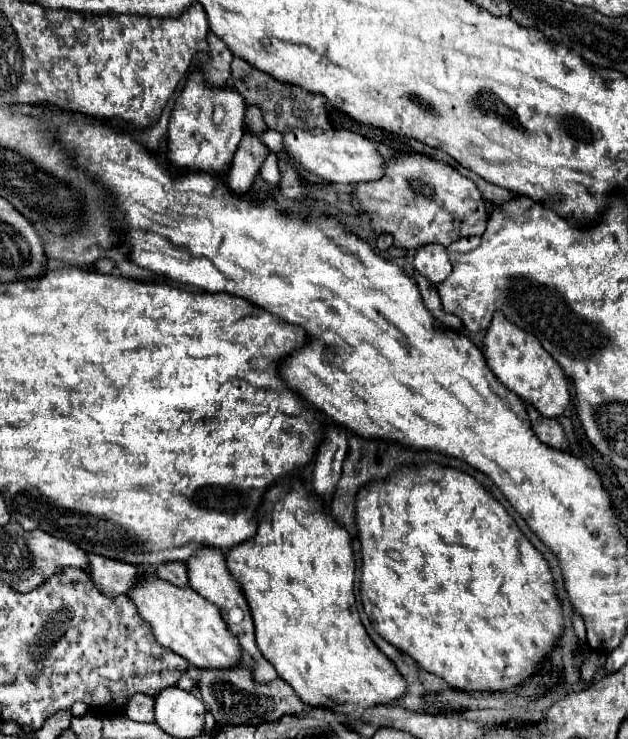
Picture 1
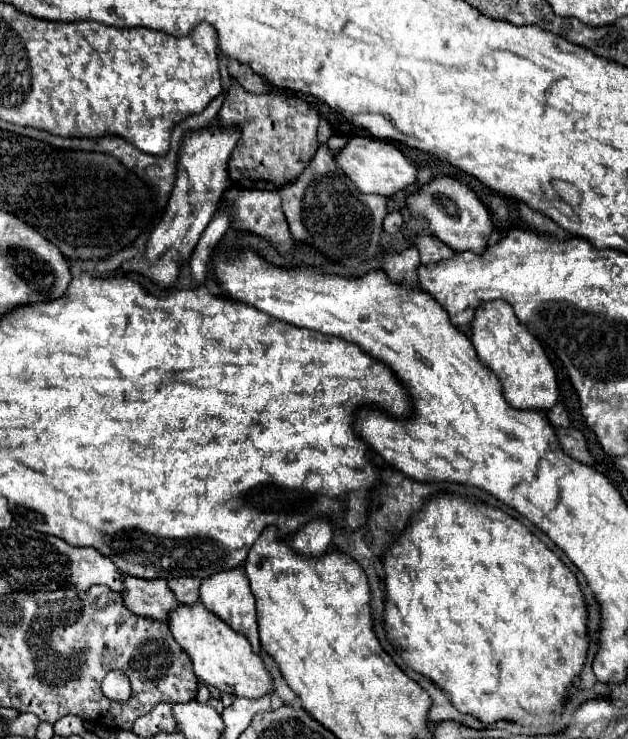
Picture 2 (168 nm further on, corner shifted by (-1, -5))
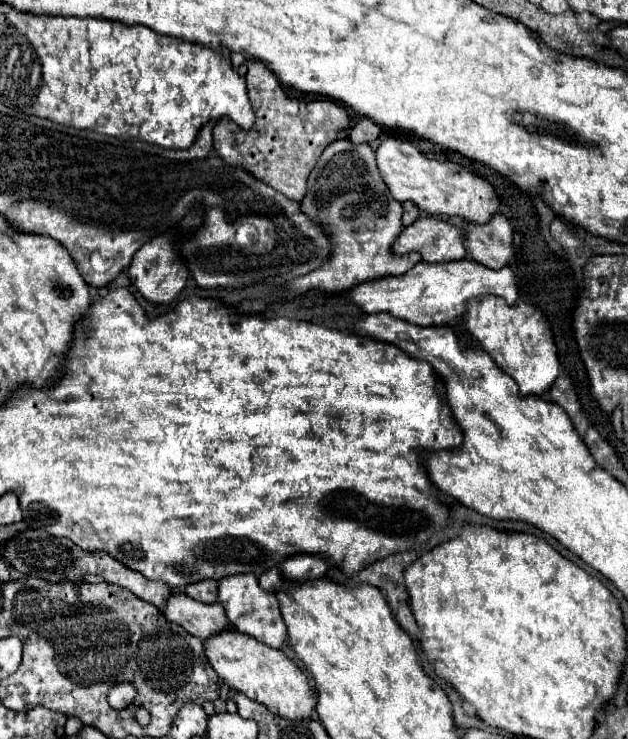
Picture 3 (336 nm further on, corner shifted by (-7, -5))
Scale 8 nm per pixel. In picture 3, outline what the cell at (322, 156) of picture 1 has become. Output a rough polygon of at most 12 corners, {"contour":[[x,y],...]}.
{"contour":[[382,137],[376,165],[396,201],[486,223],[500,203],[458,163]]}

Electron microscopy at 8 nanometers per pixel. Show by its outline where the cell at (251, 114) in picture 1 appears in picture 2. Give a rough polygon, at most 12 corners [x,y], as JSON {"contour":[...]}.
{"contour":[[232,81],[218,113],[240,129],[228,177],[278,191],[320,147],[318,111]]}

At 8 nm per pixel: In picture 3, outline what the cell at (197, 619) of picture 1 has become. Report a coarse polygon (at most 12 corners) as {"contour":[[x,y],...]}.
{"contour":[[234,627],[204,639],[220,681],[286,719],[314,691],[282,651]]}

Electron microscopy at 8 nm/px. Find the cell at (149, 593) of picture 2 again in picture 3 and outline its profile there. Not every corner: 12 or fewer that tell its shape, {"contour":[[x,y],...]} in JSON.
{"contour":[[176,589],[162,615],[206,639],[230,627],[220,603]]}

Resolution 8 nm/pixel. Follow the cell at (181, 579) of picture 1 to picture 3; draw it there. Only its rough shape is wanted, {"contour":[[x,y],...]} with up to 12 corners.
{"contour":[[204,579],[184,587],[184,593],[202,603],[216,601],[218,581]]}

